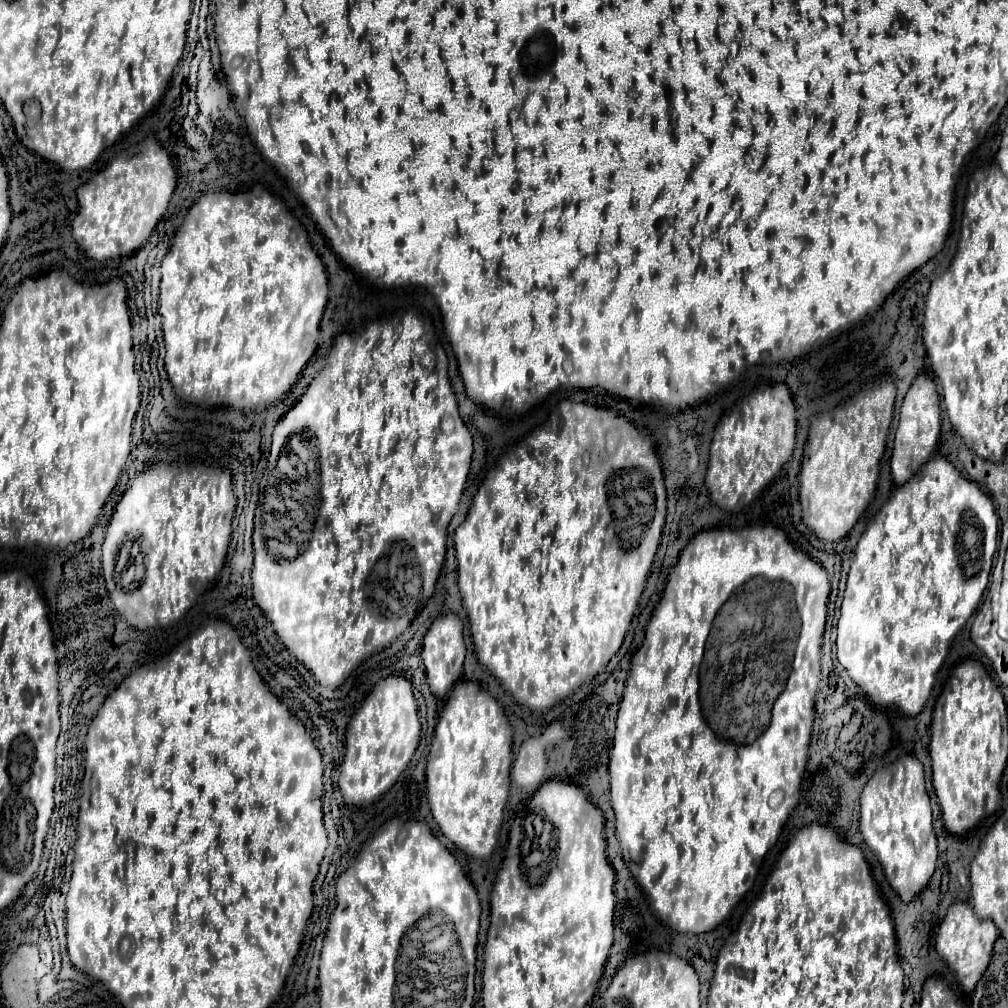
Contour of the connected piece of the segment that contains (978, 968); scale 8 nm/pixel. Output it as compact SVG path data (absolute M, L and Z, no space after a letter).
M957 900L949 906L947 916L943 918L937 932L937 952L953 968L961 990L971 992L975 988L977 980L981 978L981 972L985 972L985 964L989 964L989 956L993 954L993 944L997 938L999 930L993 920L979 920L969 902Z

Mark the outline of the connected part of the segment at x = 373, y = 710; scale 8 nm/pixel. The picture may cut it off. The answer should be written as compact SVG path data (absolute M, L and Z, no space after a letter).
M405 676L381 680L361 702L345 734L345 756L341 764L339 790L343 800L353 806L377 802L411 762L419 744L421 722L417 716L413 686Z

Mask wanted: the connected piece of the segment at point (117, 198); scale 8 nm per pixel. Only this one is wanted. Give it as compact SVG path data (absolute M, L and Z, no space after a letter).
M149 134L145 140L123 150L83 190L77 190L79 212L73 220L73 238L89 258L105 260L127 256L147 242L149 234L165 214L175 190L175 168L167 150Z

